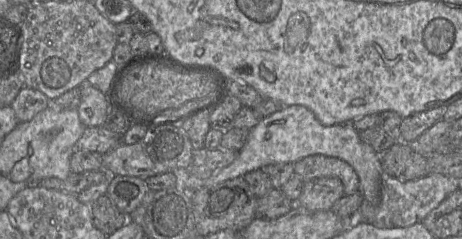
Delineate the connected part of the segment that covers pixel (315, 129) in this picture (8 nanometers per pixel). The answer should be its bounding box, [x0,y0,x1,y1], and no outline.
[182,105,383,221]

